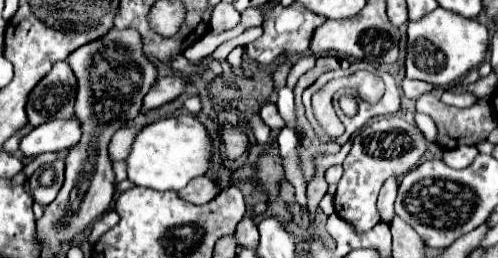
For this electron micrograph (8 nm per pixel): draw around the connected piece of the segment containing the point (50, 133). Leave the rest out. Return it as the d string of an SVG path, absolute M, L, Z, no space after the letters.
M73 117L69 121L47 121L35 127L29 135L25 135L19 143L19 151L23 157L37 157L41 153L57 153L73 147L81 137L79 121Z

